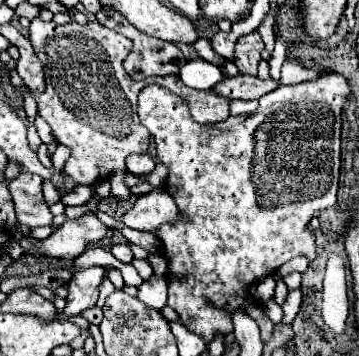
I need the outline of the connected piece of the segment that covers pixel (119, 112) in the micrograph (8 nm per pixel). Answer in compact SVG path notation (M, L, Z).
M35 17L29 27L29 39L33 43L35 55L43 63L43 73L45 73L45 83L47 83L43 93L33 91L31 95L37 101L39 115L51 125L57 143L71 147L71 157L67 159L63 169L67 175L71 175L81 185L95 185L95 183L99 183L99 179L107 179L115 169L125 169L125 159L131 153L147 153L151 135L147 133L147 129L141 125L141 121L137 117L137 95L151 81L185 97L189 103L191 115L197 123L219 123L229 117L229 99L215 95L215 91L211 91L211 89L207 89L207 91L191 89L191 87L183 85L179 75L133 81L123 69L123 59L131 51L131 41L127 37L103 27L97 21L89 21L85 25L79 25L75 21L71 21L67 25L55 25L53 21L45 23L41 17Z

